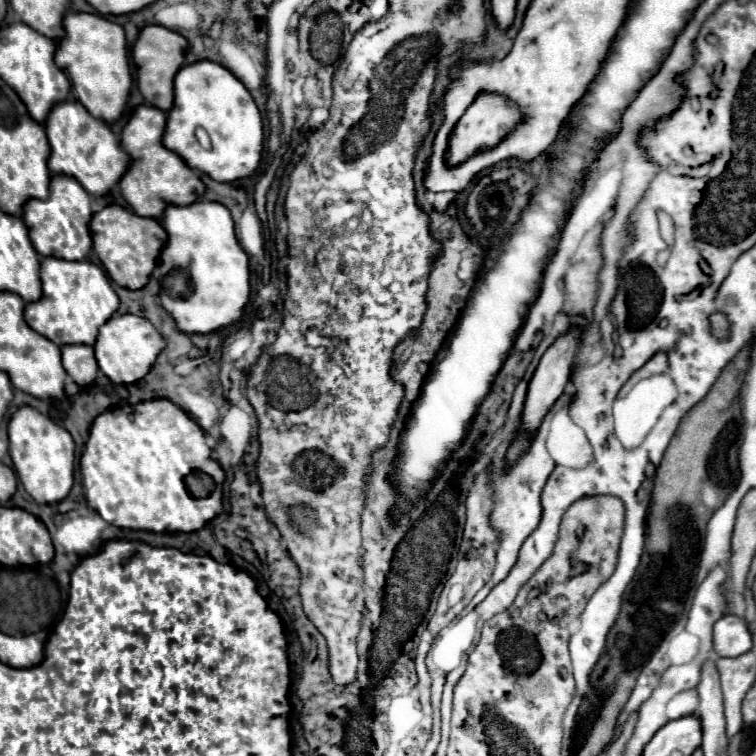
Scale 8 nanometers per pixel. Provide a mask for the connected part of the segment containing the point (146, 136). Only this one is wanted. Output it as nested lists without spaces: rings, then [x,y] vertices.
[[[141,104],[133,116],[127,120],[123,132],[121,132],[121,148],[129,154],[131,158],[131,166],[129,170],[123,174],[123,178],[119,180],[119,188],[123,198],[127,200],[127,204],[135,210],[135,214],[139,216],[147,216],[147,218],[161,218],[165,206],[169,204],[191,204],[197,202],[203,196],[203,182],[199,180],[199,176],[171,150],[167,150],[161,142],[163,138],[163,130],[165,130],[165,112],[149,106],[149,104]]]

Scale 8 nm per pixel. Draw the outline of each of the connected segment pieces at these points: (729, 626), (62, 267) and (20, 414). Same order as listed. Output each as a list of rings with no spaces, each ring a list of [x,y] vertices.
[[[723,616],[713,626],[713,650],[723,658],[735,658],[749,652],[753,646],[751,632],[741,616]]]
[[[43,258],[41,262],[43,296],[25,306],[25,322],[57,346],[63,344],[93,344],[97,330],[117,310],[119,298],[111,288],[109,276],[93,262],[67,262],[59,258]]]
[[[31,406],[17,408],[7,424],[9,432],[9,454],[15,472],[37,504],[57,504],[61,502],[73,486],[73,464],[75,464],[75,442],[71,434],[55,424],[49,416],[41,414]]]

